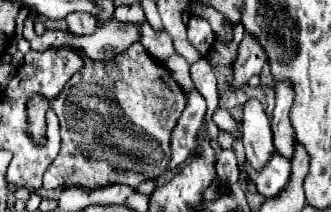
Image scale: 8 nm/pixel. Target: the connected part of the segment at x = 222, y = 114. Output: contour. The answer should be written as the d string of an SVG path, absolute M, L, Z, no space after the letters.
M217 108L217 110L215 110L213 122L215 122L219 128L227 130L227 132L236 132L236 130L239 130L239 122L237 122L225 108Z

